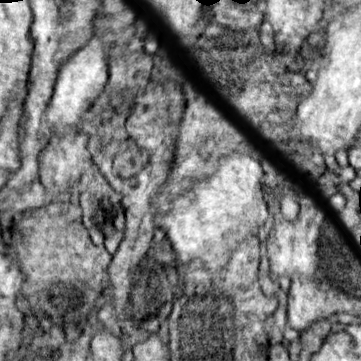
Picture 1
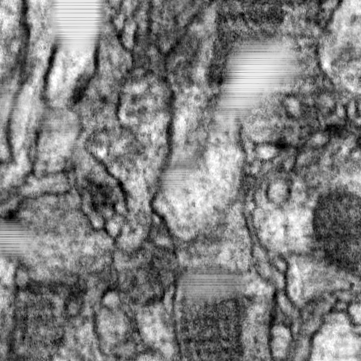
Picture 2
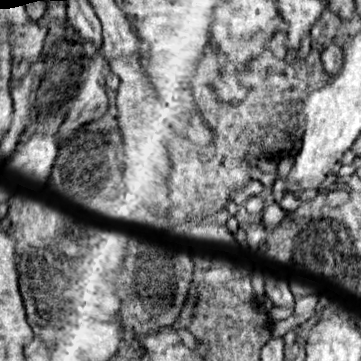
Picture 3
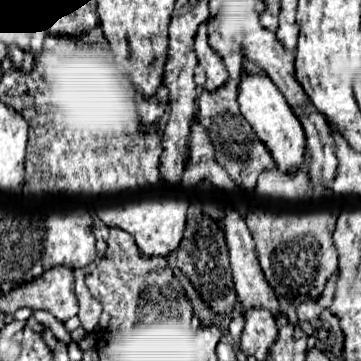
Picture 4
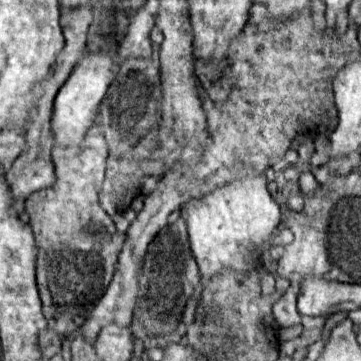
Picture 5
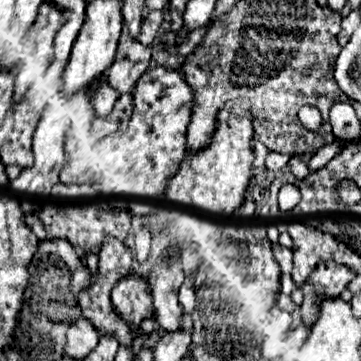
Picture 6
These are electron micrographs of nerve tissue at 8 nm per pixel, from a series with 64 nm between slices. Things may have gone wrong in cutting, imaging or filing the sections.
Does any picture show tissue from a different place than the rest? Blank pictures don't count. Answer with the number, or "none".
none

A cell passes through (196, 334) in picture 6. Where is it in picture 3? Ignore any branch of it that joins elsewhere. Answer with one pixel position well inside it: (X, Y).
(232, 329)

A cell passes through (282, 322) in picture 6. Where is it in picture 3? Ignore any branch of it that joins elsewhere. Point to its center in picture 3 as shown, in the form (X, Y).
(273, 355)

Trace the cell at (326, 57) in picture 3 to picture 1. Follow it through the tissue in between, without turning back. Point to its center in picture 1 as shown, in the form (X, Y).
(312, 64)

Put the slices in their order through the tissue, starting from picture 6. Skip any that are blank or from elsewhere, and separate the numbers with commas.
6, 2, 1, 4, 5, 3

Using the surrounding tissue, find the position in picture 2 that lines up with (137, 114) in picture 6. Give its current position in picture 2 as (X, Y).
(122, 113)

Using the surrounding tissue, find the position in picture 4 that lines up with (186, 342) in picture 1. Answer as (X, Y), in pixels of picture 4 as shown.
(175, 315)

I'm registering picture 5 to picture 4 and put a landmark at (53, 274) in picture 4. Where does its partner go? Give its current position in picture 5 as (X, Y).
(320, 276)

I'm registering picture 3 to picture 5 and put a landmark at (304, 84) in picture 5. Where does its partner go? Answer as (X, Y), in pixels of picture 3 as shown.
(267, 108)

